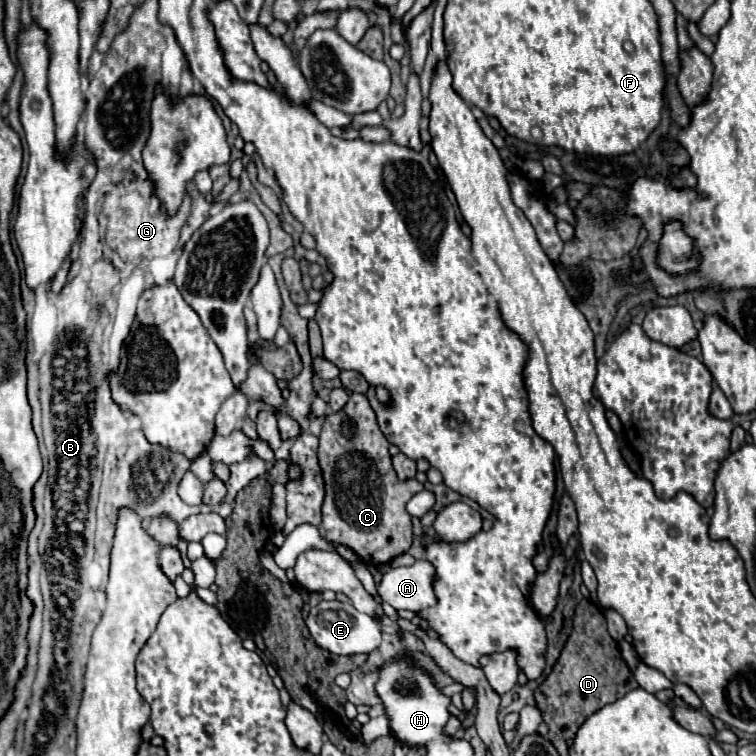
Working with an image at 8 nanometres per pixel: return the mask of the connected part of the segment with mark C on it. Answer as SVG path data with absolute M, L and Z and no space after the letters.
M350 394L348 404L334 414L328 414L322 426L320 434L320 448L318 448L318 464L322 466L324 486L326 486L326 498L322 504L322 528L324 536L330 542L344 544L346 548L354 550L356 556L372 566L388 564L392 558L408 552L412 546L412 520L406 512L406 502L420 490L424 490L424 484L420 484L416 478L400 482L394 474L390 454L388 454L388 440L378 428L376 414L366 398L366 394Z

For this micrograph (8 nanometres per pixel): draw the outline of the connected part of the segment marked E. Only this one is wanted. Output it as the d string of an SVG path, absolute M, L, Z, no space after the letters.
M322 600L318 606L314 606L310 610L306 626L308 626L310 634L314 636L316 644L332 654L342 654L342 656L368 654L380 646L380 626L368 614L358 612L348 602L344 604L338 600L332 600L332 602Z

